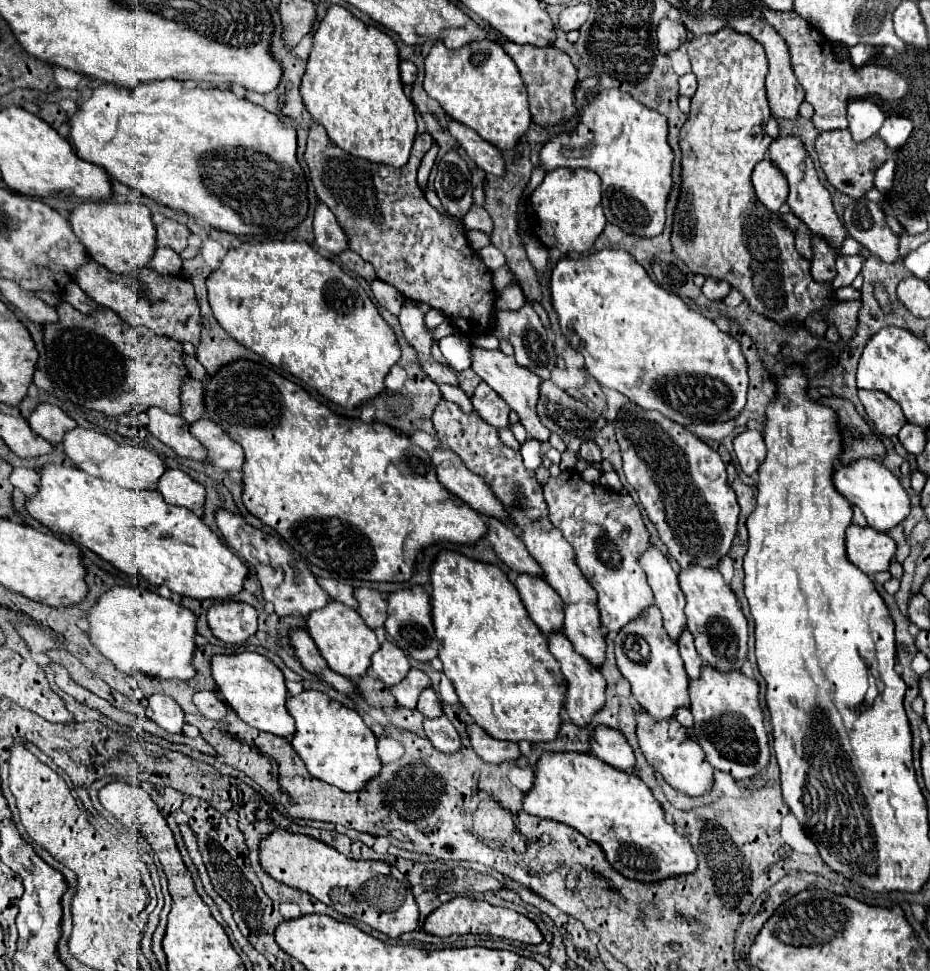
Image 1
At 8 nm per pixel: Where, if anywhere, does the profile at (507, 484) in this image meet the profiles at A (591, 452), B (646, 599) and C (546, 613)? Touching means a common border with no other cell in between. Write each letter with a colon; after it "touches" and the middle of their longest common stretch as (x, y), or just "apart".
A: apart
B: touches (574, 558)
C: touches (560, 598)

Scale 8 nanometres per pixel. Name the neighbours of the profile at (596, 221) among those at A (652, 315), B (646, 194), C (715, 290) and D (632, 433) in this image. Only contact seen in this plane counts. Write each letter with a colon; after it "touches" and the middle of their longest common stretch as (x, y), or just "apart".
A: touches (571, 254)
B: touches (577, 168)
C: apart
D: apart

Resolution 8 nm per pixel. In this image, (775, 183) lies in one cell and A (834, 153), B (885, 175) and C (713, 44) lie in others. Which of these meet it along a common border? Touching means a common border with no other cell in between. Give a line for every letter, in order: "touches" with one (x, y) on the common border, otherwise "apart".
A: apart
B: apart
C: touches (754, 189)

